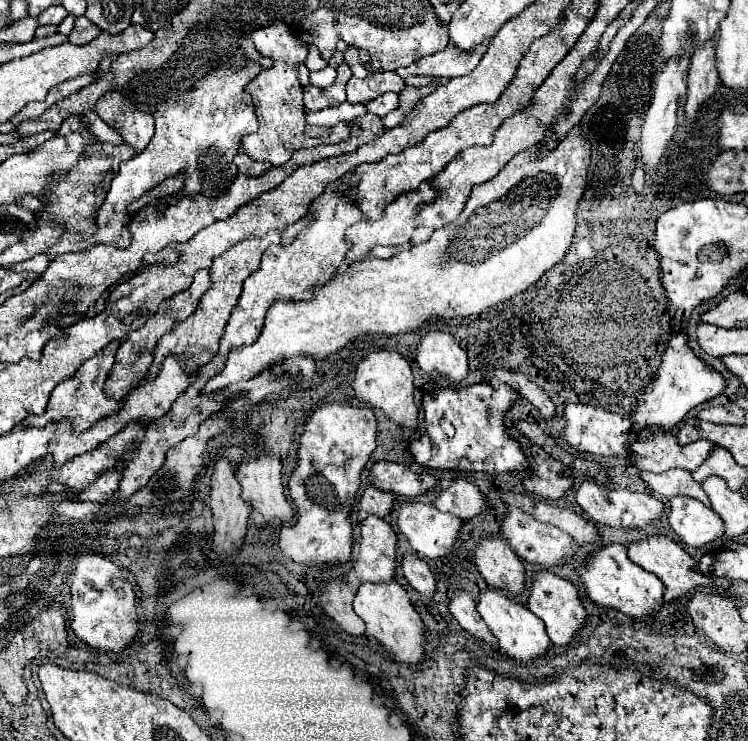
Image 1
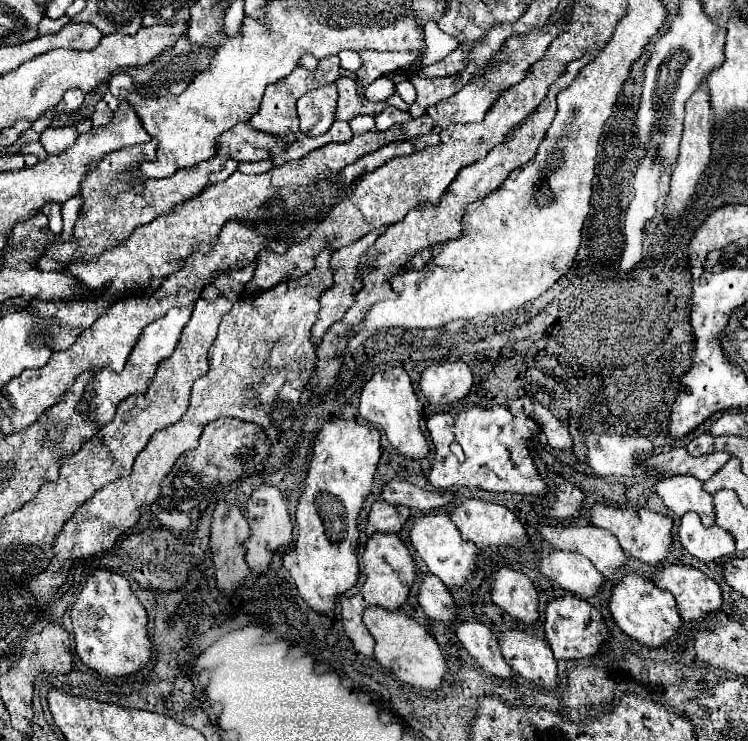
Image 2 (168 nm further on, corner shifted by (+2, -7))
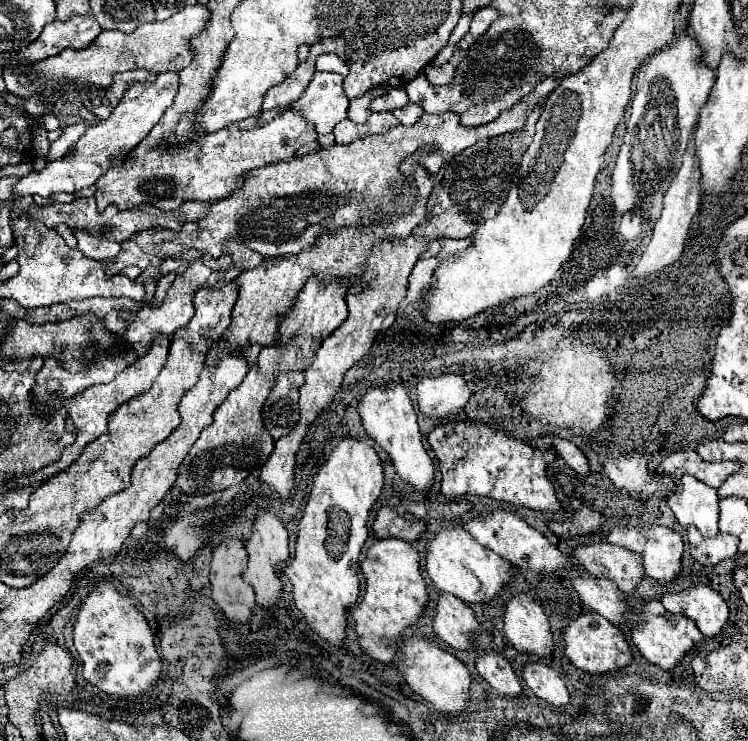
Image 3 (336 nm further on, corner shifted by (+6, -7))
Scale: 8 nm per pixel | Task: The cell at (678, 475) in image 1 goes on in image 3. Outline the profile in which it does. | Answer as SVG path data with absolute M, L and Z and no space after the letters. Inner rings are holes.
M684 474L680 488L668 496L668 506L682 526L696 526L704 538L718 534L718 494L712 486Z

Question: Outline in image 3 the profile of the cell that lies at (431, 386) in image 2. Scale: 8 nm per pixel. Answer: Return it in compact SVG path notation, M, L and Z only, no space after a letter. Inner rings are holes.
M458 374L422 378L416 388L420 412L436 420L458 414L470 398L470 388Z

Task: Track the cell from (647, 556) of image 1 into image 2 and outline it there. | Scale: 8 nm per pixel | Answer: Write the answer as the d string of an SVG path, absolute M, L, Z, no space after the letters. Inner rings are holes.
M680 564L664 566L652 580L658 588L668 590L676 598L684 620L702 622L708 614L720 612L722 608L720 586L696 568Z

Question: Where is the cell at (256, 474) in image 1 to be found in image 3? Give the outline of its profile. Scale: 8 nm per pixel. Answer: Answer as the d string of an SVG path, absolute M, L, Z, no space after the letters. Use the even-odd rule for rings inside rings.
M258 510L256 518L254 518L254 526L252 526L252 536L246 542L246 550L248 550L248 568L244 570L244 580L248 580L248 584L254 588L256 592L256 602L270 608L278 602L280 590L282 590L282 582L276 576L276 568L280 564L286 564L290 558L288 552L288 532L284 522L268 510Z

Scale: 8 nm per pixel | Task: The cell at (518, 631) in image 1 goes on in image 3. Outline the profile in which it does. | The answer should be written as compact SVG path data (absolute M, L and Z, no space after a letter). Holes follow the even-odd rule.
M526 662L522 668L522 678L528 684L528 688L542 700L546 700L552 706L566 706L570 696L568 690L558 674L556 668L552 668L546 662Z

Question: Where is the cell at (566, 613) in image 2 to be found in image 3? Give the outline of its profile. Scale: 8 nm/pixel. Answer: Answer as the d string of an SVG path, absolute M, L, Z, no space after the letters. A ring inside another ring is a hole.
M594 612L580 614L574 622L570 622L564 628L564 656L568 660L572 660L572 664L576 668L590 672L590 674L618 670L618 668L630 664L630 660L632 660L630 648L624 640L624 634L620 632L620 628L616 628L612 622L608 622L606 618L602 618L600 614L594 614Z

